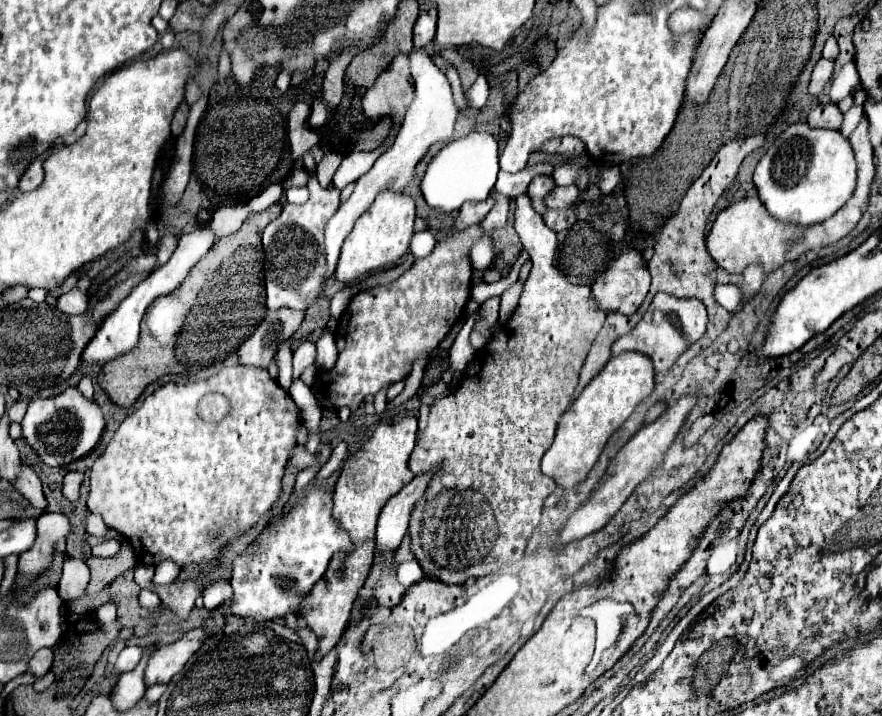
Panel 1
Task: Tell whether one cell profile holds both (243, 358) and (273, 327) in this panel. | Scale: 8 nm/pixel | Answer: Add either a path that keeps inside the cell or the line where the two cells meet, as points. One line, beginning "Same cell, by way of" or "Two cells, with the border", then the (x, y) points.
Same cell, by way of (256, 338)

